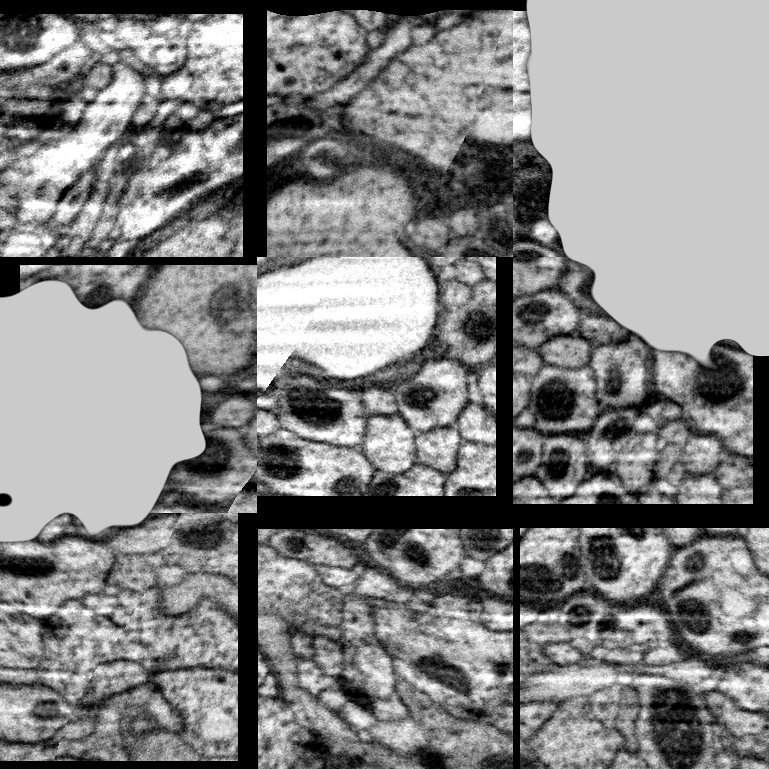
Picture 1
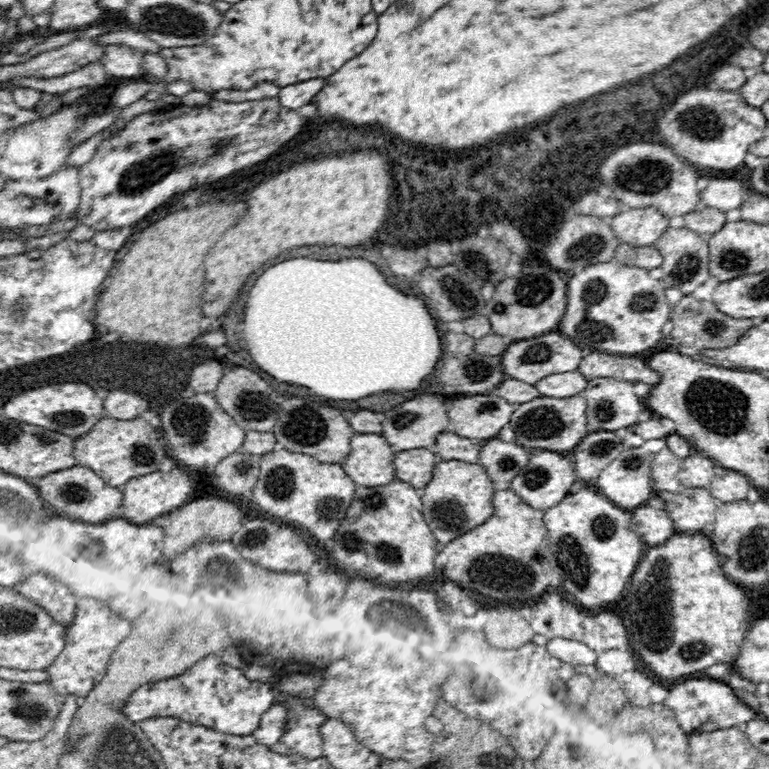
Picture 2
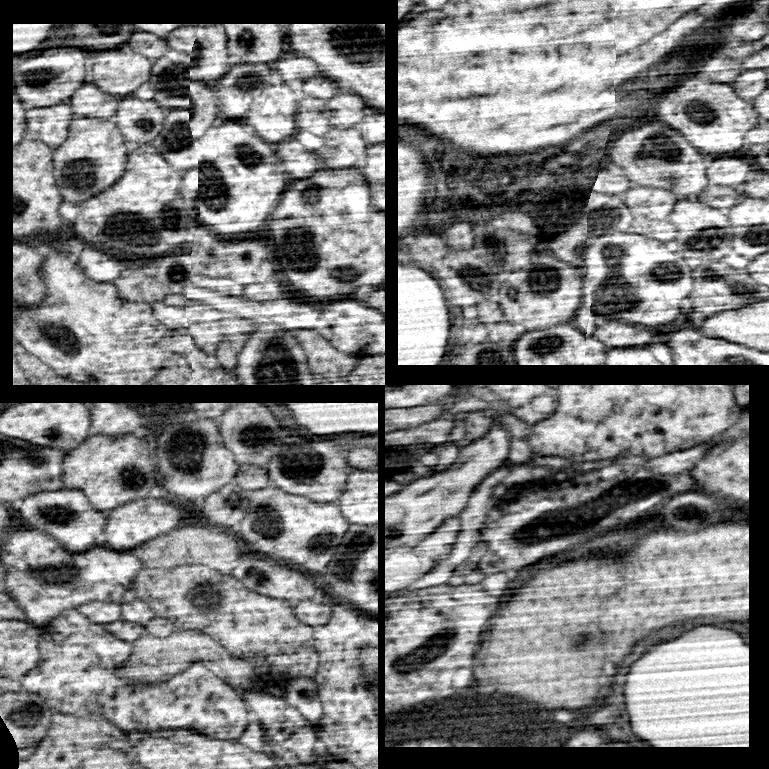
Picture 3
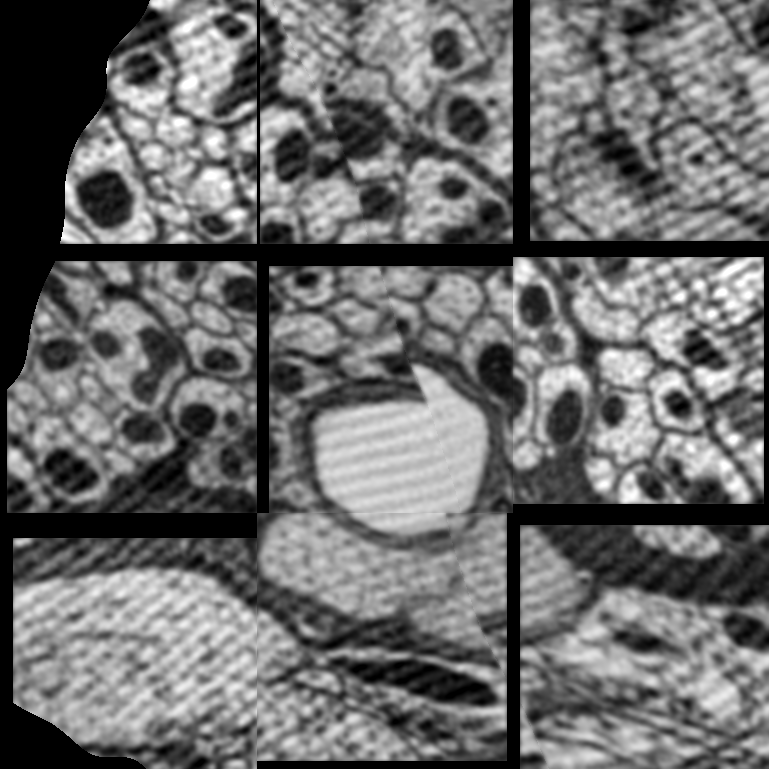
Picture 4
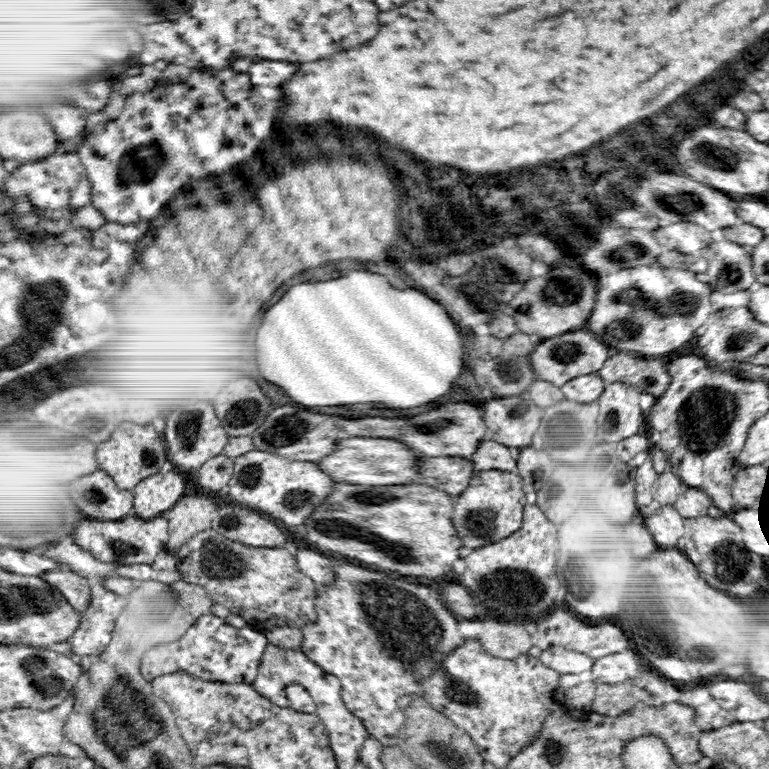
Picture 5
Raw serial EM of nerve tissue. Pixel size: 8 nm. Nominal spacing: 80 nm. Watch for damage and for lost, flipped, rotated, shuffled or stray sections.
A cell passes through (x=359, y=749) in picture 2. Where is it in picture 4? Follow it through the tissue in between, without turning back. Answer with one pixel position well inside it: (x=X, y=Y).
(x=613, y=45)

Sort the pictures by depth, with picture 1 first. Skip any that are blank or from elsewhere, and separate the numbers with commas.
1, 3, 4, 2, 5

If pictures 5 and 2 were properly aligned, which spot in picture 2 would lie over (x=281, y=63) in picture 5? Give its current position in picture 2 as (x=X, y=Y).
(x=302, y=85)

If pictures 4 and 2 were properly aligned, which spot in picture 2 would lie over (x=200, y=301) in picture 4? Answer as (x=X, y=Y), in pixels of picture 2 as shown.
(x=575, y=392)

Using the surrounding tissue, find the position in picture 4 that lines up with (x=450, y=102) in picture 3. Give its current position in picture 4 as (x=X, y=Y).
(x=227, y=638)

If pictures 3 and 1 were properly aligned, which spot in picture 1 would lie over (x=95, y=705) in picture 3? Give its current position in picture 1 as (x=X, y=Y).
(x=119, y=653)

